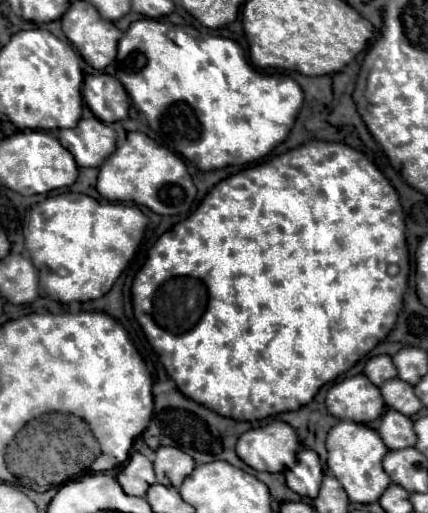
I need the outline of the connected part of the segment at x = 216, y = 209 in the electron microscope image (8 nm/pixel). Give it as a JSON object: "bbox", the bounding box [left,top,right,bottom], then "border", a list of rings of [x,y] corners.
{"bbox":[132,140,408,420],"border":[[[310,140],[300,148],[250,166],[216,184],[200,202],[196,212],[162,234],[150,248],[144,268],[134,278],[132,300],[136,320],[140,322],[150,346],[156,350],[166,372],[184,396],[234,420],[262,420],[288,410],[298,410],[312,402],[324,384],[350,370],[362,356],[366,356],[380,340],[390,334],[403,307],[408,270],[404,212],[398,192],[388,182],[388,178],[362,152],[346,144]]]}

